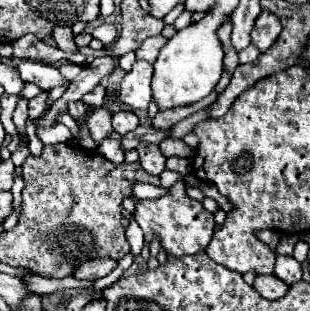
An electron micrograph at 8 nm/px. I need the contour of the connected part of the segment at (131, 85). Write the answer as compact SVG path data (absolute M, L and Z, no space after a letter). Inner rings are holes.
M136 62L120 82L118 100L130 106L132 110L146 110L148 104L152 102L150 78L152 78L152 64Z

